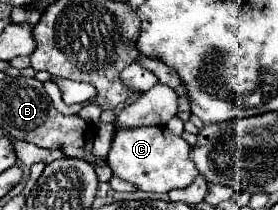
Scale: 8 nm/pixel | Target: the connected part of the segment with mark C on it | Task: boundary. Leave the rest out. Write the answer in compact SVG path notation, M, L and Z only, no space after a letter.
M117 127L107 163L113 175L137 185L141 191L169 193L171 189L189 187L199 175L199 171L195 171L195 165L187 159L189 149L191 147L179 135L173 135L167 127Z

